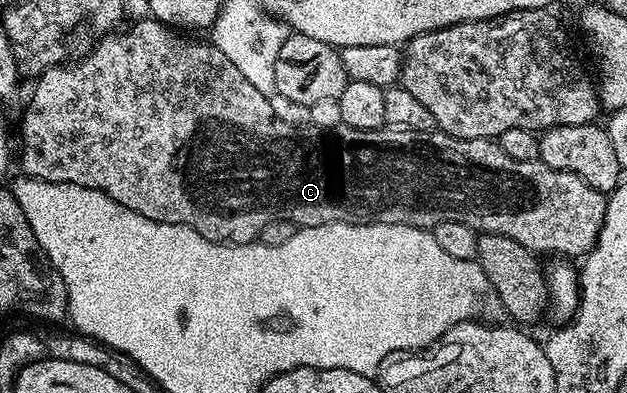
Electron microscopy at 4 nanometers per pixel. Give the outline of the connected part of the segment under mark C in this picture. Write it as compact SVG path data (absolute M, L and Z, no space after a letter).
M152 16L144 17L126 30L117 28L96 39L88 53L77 60L82 62L74 61L69 65L54 64L39 75L36 79L37 87L33 90L33 99L30 100L29 107L25 110L25 119L21 122L20 173L24 177L95 188L111 196L111 200L123 204L123 208L131 208L131 212L147 216L147 220L159 220L167 224L182 222L185 226L195 228L195 232L199 232L199 236L207 240L231 246L242 246L245 242L254 241L260 235L261 229L272 222L292 222L297 228L322 226L332 222L378 222L432 228L440 222L458 222L467 224L483 234L507 236L512 242L523 244L523 248L533 251L538 256L557 254L553 256L564 256L569 260L577 257L580 259L588 254L589 249L597 242L599 228L605 215L606 195L591 188L591 184L579 180L577 174L547 168L539 160L511 160L511 156L503 152L500 141L491 138L463 140L452 138L450 134L442 134L436 128L427 131L398 128L356 130L340 125L336 130L324 131L320 135L321 139L312 138L300 125L292 126L279 120L279 116L275 116L275 108L271 108L269 95L259 92L255 84L250 84L247 76L243 76L243 72L239 72L239 68L235 68L235 64L231 64L231 60L227 60L227 56L223 56L223 52L219 52L219 48L213 45L212 41L196 42L193 39L196 37L186 36L174 27L165 26Z

